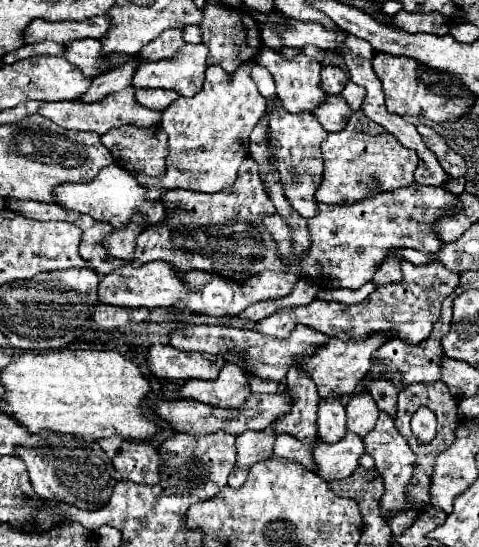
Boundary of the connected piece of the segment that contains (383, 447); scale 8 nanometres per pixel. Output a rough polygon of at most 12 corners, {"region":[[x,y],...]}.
{"region":[[387,412],[363,438],[385,484],[383,516],[407,508],[415,454]]}

